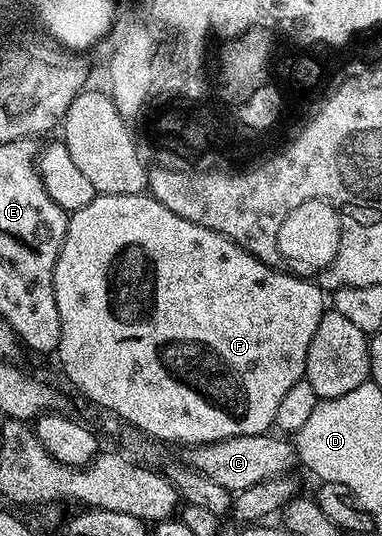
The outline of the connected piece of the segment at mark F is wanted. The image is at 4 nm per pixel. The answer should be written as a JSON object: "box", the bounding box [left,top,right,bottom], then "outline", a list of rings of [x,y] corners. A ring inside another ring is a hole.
{"box":[55,192,325,447],"outline":[[[146,192],[134,193],[133,195],[109,195],[108,193],[97,195],[88,205],[74,210],[67,219],[67,234],[63,240],[63,246],[59,252],[59,258],[55,264],[55,302],[57,303],[57,311],[61,319],[61,343],[57,350],[57,358],[63,364],[63,373],[92,401],[95,405],[100,405],[100,410],[115,413],[122,421],[129,422],[133,428],[139,430],[140,433],[148,438],[154,439],[159,443],[168,443],[172,441],[175,445],[187,445],[186,447],[194,447],[197,445],[208,445],[214,441],[224,441],[225,439],[233,439],[241,435],[257,435],[258,433],[268,432],[274,426],[275,416],[277,415],[277,407],[281,404],[281,399],[285,399],[286,392],[289,387],[293,387],[293,383],[304,380],[305,377],[305,359],[309,351],[309,343],[313,343],[313,335],[317,332],[317,323],[321,323],[325,312],[323,306],[324,290],[314,285],[312,281],[305,280],[304,277],[295,277],[292,273],[283,273],[279,269],[275,269],[271,265],[267,265],[259,260],[252,253],[249,253],[230,241],[228,237],[221,235],[215,231],[209,231],[207,227],[201,227],[197,223],[189,223],[189,219],[181,219],[181,215],[177,215],[173,211],[169,211],[169,207],[162,205],[158,199],[148,195]]]}

